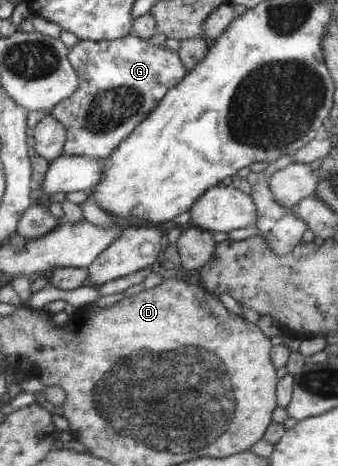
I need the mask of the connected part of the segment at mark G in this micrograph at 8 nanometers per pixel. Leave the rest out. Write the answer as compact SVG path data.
M130 34L112 41L78 41L68 49L67 59L72 70L75 70L78 86L69 98L60 100L50 111L50 115L60 122L65 130L62 155L86 156L100 160L108 157L123 138L156 109L166 91L176 86L186 74L176 51L165 46L155 47Z

